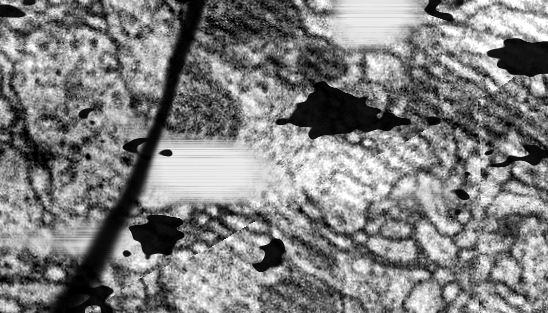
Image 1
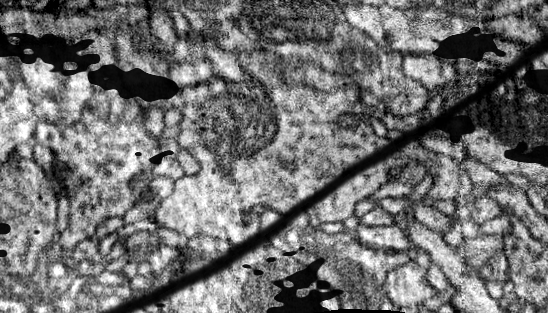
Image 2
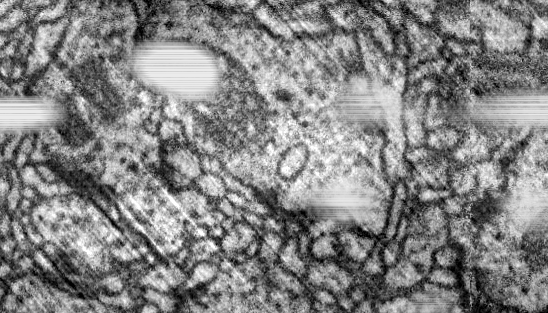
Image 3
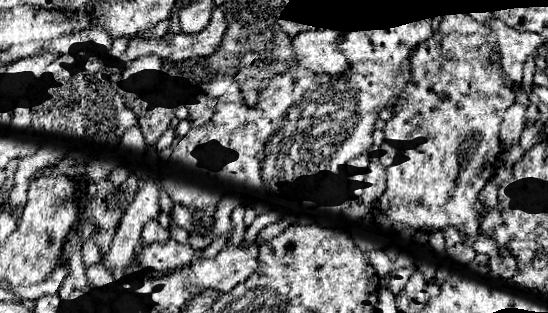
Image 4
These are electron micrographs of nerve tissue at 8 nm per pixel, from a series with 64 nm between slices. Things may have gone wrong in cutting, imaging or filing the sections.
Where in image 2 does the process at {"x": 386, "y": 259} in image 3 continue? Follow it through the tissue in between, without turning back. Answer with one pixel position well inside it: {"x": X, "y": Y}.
{"x": 378, "y": 218}

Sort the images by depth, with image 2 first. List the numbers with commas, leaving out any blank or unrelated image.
2, 1, 4, 3

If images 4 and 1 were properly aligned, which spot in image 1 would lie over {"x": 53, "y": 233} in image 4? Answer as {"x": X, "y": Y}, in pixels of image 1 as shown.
{"x": 523, "y": 257}

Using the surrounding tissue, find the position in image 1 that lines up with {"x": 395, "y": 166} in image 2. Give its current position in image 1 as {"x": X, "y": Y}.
{"x": 410, "y": 178}

